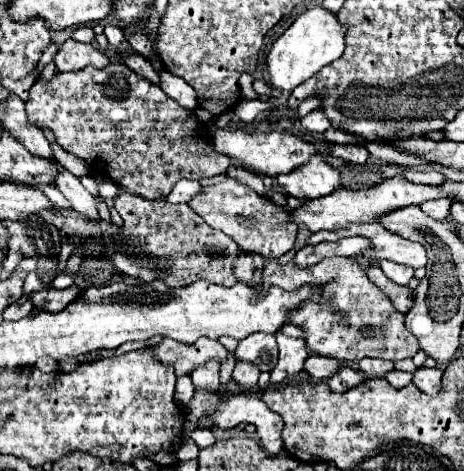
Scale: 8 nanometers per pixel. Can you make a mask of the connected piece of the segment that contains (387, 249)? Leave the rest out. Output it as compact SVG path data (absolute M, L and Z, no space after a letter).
M355 224L355 228L339 228L339 232L315 232L307 240L309 244L317 244L323 240L339 240L343 236L367 236L373 242L371 252L363 256L369 262L379 262L383 258L407 264L411 268L421 268L427 264L427 250L419 242L411 242L399 234L389 232L381 224Z

